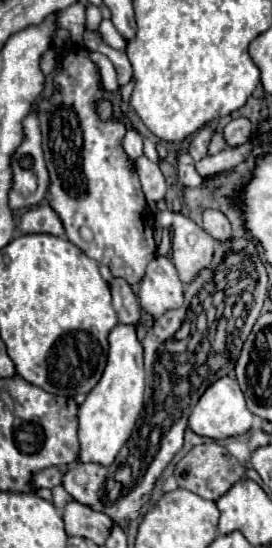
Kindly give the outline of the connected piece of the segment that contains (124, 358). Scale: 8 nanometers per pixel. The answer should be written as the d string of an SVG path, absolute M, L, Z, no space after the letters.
M115 326L109 334L109 358L99 384L87 394L85 402L79 406L79 464L99 464L109 468L123 444L129 440L135 422L143 408L143 348L135 336L133 326Z

